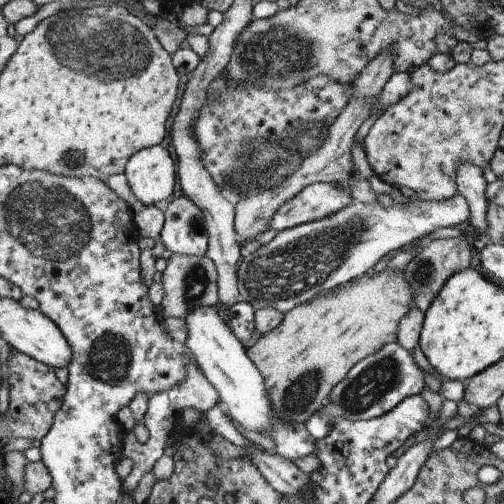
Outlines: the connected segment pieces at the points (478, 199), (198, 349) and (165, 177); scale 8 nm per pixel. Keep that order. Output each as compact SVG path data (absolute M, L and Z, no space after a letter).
M462 163L456 170L456 190L469 206L469 222L471 226L485 233L485 188L486 183L482 171L474 165Z
M214 306L193 307L185 316L187 337L183 345L192 352L193 358L202 375L213 385L219 396L219 403L231 422L239 424L245 430L253 430L273 440L273 450L283 460L295 462L307 454L315 452L315 439L306 431L304 424L289 424L271 412L271 402L265 392L261 373L247 356L244 346L233 336L228 325L221 320Z
M154 145L135 152L122 172L128 190L141 204L165 200L175 186L175 166L163 146Z

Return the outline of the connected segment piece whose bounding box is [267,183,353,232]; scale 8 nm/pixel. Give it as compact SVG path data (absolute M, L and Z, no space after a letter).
M316 183L308 185L299 194L275 210L269 228L275 232L289 229L301 224L315 222L343 210L353 200L349 192L333 183Z

